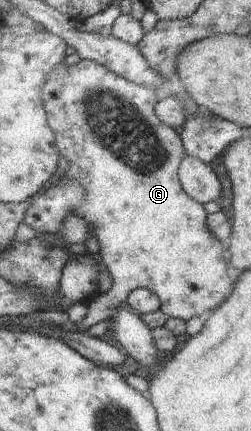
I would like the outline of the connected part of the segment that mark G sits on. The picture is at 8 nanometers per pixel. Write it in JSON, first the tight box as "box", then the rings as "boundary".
{"box":[43,60,235,330],"boundary":[[[81,60],[77,64],[66,67],[64,63],[61,63],[59,67],[55,68],[50,77],[47,79],[46,86],[43,87],[43,103],[46,103],[47,117],[50,120],[50,126],[55,132],[55,137],[58,140],[58,147],[60,154],[65,157],[69,162],[69,170],[63,179],[67,183],[79,179],[83,185],[87,188],[87,201],[84,205],[79,205],[75,209],[75,213],[87,221],[89,229],[92,235],[97,240],[99,245],[98,253],[101,255],[102,263],[108,268],[110,275],[113,279],[112,288],[107,292],[101,292],[97,295],[93,302],[88,305],[88,314],[86,318],[79,323],[81,330],[83,327],[93,327],[97,323],[104,323],[107,320],[112,320],[116,316],[116,312],[127,304],[128,295],[139,288],[150,289],[153,293],[156,293],[162,303],[162,312],[169,318],[183,319],[183,321],[189,321],[189,319],[195,319],[195,317],[202,318],[207,311],[213,311],[217,309],[225,299],[229,299],[229,295],[233,293],[233,285],[235,281],[231,279],[229,275],[229,265],[227,265],[228,251],[223,249],[223,243],[220,239],[217,239],[213,233],[211,233],[210,227],[207,227],[207,211],[203,207],[199,200],[193,199],[183,187],[182,180],[180,179],[180,166],[183,159],[186,158],[186,147],[183,147],[182,135],[173,127],[169,127],[166,123],[163,123],[162,119],[159,119],[157,115],[157,106],[162,98],[162,95],[151,89],[151,87],[145,87],[140,83],[133,83],[130,79],[125,79],[122,75],[109,71],[106,67],[99,65],[91,60]]]}

